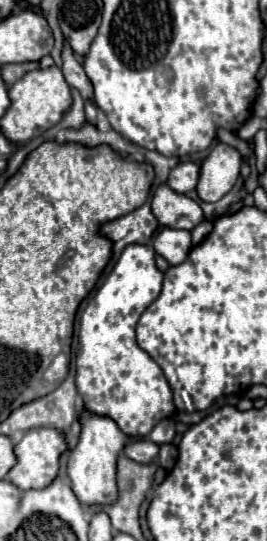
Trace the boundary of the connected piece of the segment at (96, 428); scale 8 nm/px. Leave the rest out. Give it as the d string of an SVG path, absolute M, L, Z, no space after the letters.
M84 406L76 414L80 422L80 440L70 452L68 476L72 490L82 504L110 504L116 500L116 458L120 450L131 440L108 416L98 416Z

